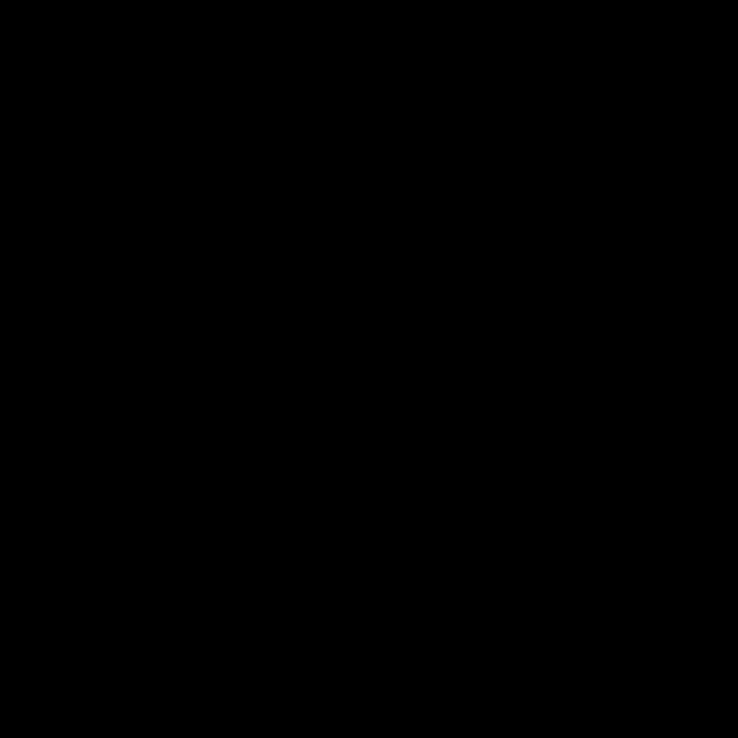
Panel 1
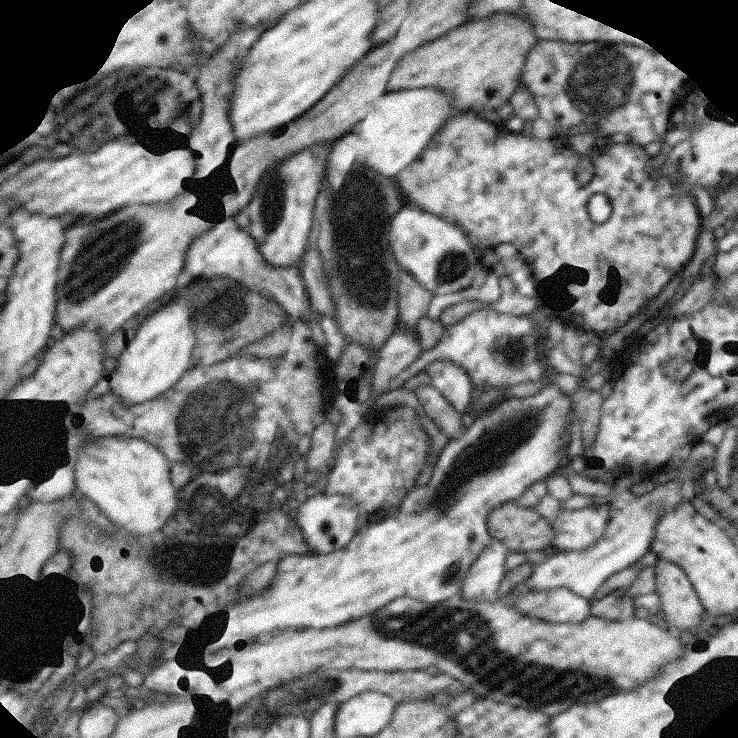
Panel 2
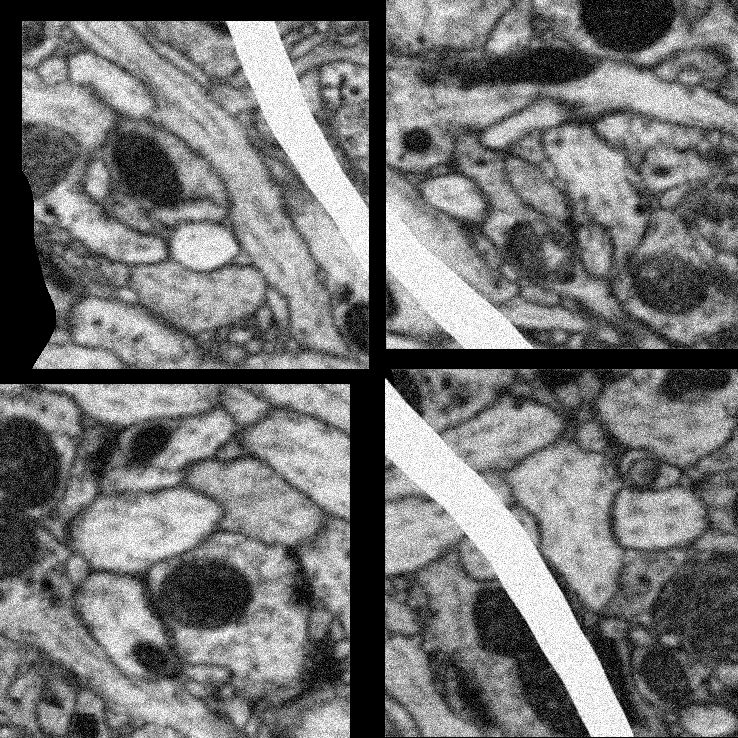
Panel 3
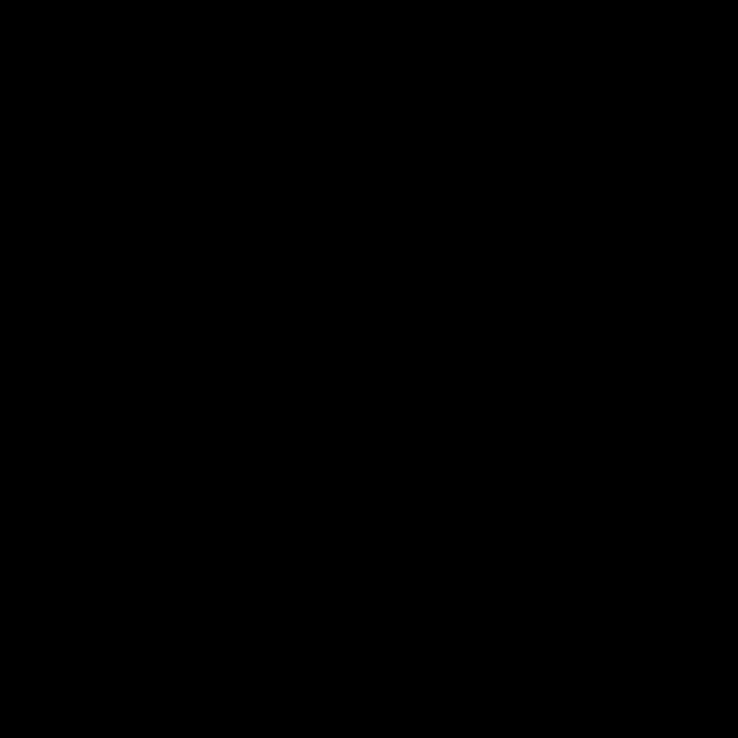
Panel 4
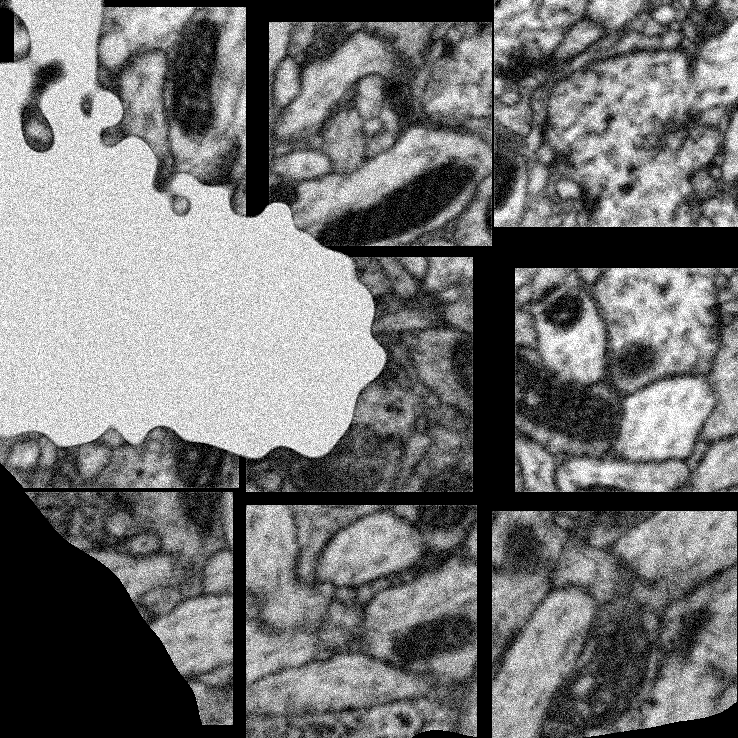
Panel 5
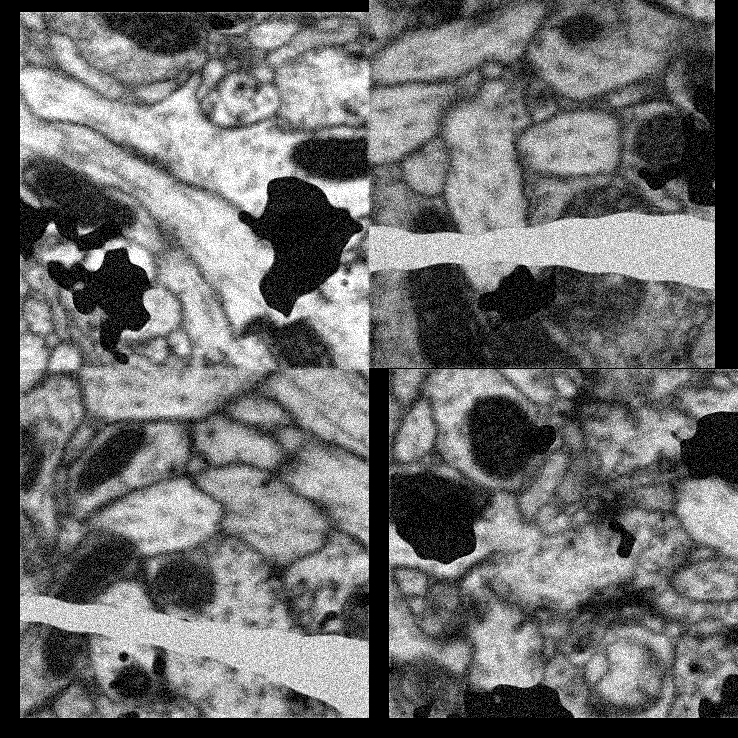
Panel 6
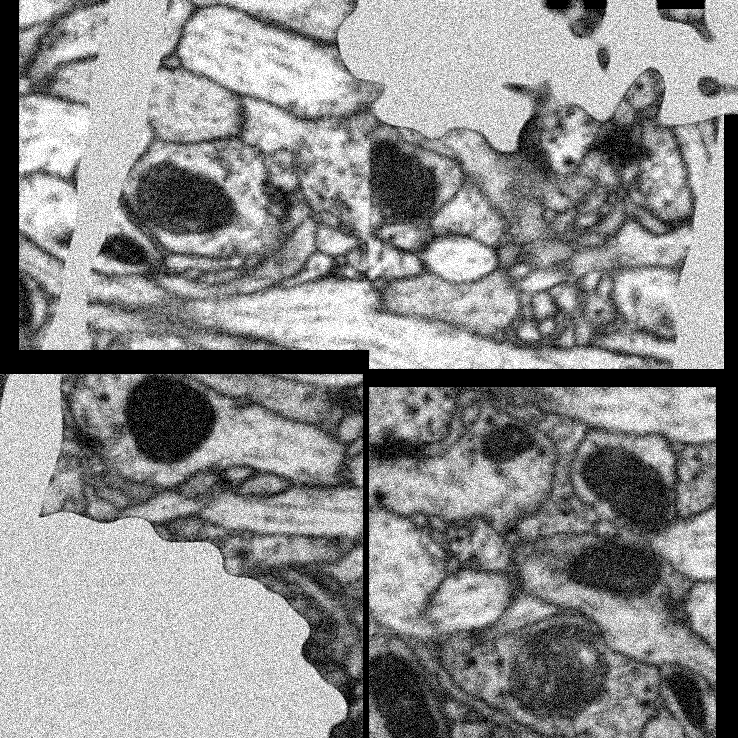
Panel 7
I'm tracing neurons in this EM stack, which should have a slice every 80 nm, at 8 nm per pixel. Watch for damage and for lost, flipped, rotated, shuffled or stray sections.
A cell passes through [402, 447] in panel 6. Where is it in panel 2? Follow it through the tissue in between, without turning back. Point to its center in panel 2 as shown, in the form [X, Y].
[457, 389]

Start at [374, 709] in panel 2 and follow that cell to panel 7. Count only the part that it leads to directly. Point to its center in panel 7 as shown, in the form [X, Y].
[460, 259]

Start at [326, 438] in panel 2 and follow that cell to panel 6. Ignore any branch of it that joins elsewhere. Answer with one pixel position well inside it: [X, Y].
[269, 35]

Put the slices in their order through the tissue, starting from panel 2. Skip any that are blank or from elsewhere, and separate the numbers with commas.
2, 5, 6, 3, 7

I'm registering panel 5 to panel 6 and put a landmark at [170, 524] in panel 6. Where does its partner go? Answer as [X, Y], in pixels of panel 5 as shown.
[651, 418]

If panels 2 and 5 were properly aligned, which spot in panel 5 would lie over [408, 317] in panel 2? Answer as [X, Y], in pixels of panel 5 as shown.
[463, 318]

